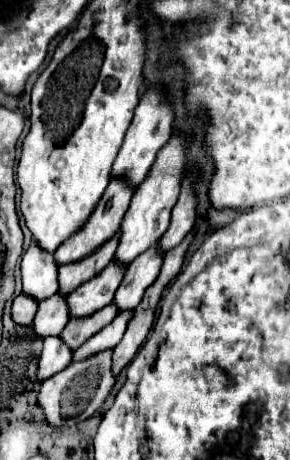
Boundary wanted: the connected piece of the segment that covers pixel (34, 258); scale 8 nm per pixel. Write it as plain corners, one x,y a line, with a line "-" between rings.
35,240
23,254
21,272
23,272
23,292
37,298
39,302
49,298
53,292
59,290
57,284
57,270
59,264
53,252
43,250

